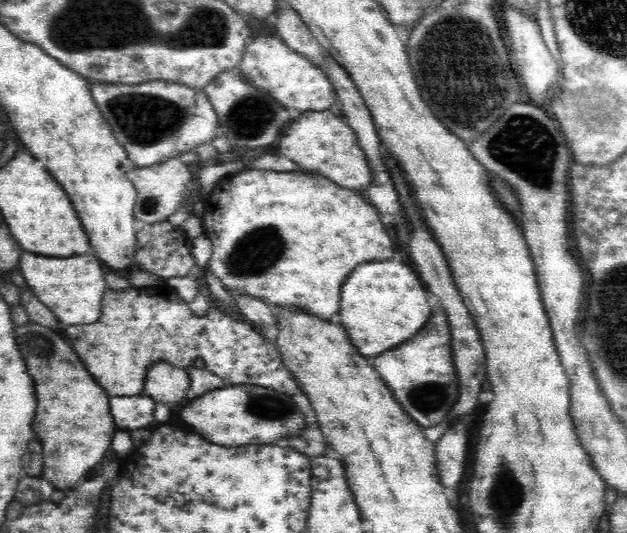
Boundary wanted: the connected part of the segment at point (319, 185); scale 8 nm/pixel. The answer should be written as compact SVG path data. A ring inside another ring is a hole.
M251 167L228 173L204 198L202 225L212 242L207 271L214 272L227 292L253 295L271 306L297 307L330 319L339 312L341 288L355 266L363 262L387 260L395 254L395 244L381 223L381 214L361 192L333 183L321 173L305 171L275 172Z

